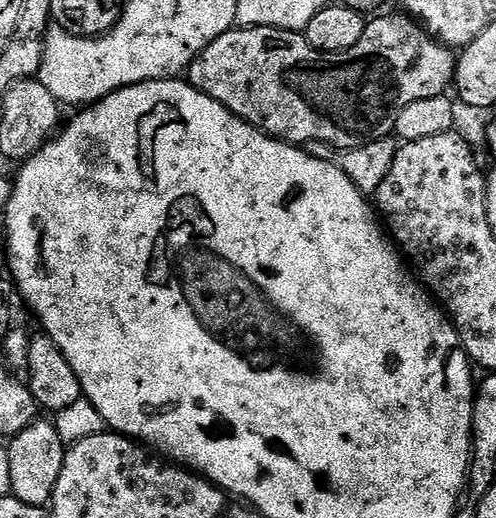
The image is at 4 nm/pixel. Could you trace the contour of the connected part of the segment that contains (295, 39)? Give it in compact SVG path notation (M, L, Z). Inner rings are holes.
M407 14L399 15L380 16L377 20L369 19L364 25L364 33L360 41L345 52L320 52L314 46L310 46L310 42L299 32L276 28L235 26L222 34L221 37L215 38L214 42L210 42L210 46L206 46L206 50L200 53L199 59L196 59L188 67L186 79L189 84L200 89L210 98L214 98L222 106L226 106L226 110L230 110L238 118L242 118L248 124L253 124L255 128L263 128L268 135L275 136L278 140L285 140L288 144L297 146L306 146L310 141L317 140L335 148L357 148L363 144L369 144L372 140L391 137L396 130L396 116L402 109L408 106L410 102L416 102L422 98L445 95L456 79L457 53L449 45L429 36L411 16Z

